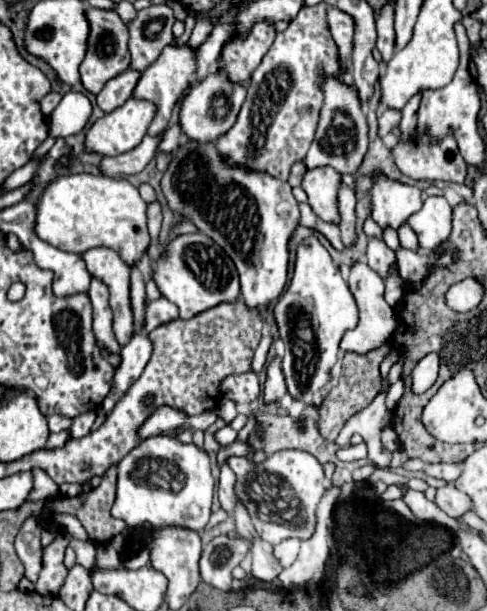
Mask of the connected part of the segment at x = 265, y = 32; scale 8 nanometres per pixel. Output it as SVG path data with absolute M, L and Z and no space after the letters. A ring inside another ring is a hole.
M256 23L244 39L232 39L224 45L222 57L218 61L220 69L228 73L230 81L248 85L252 71L268 53L274 37L276 33L272 23Z

